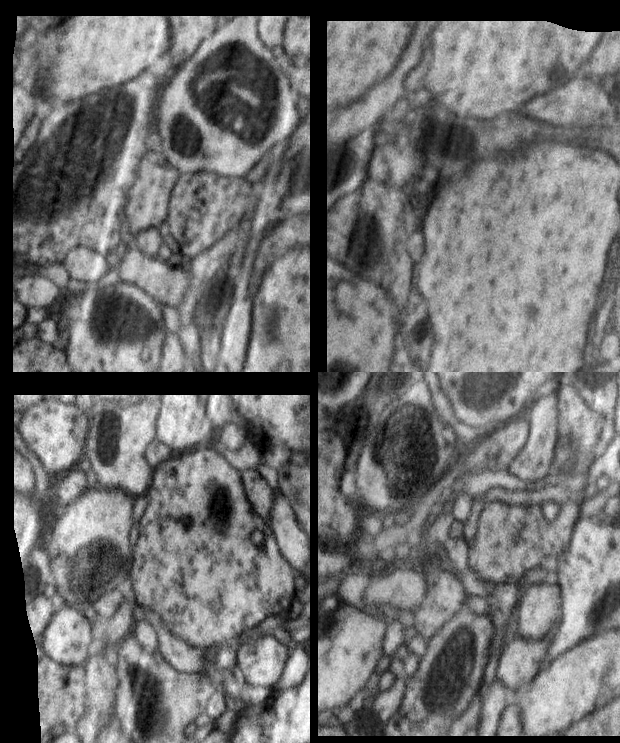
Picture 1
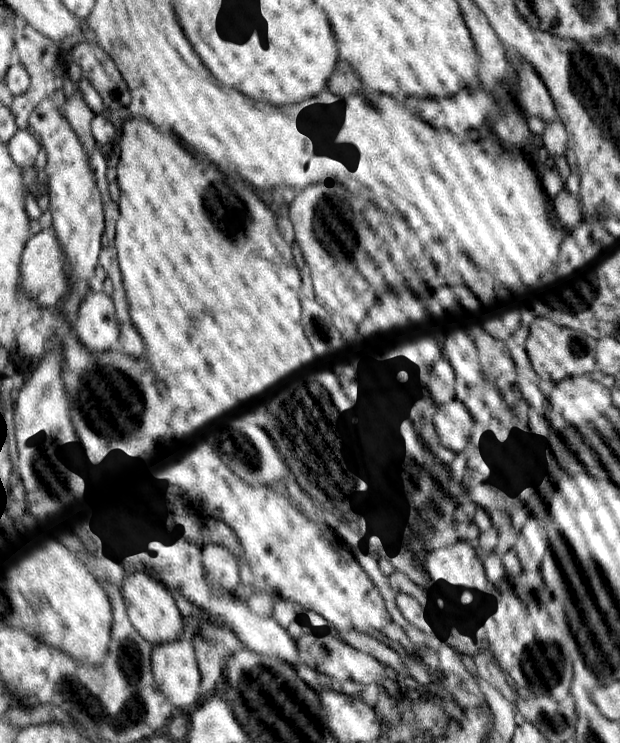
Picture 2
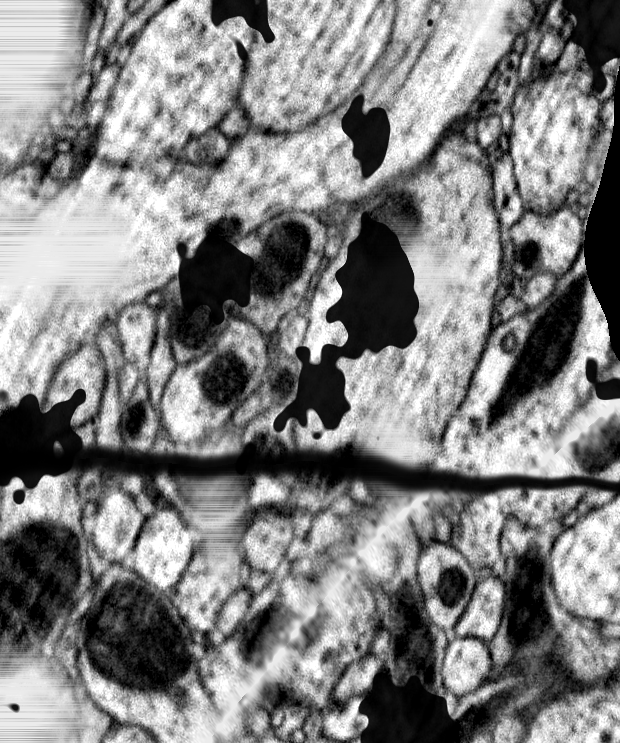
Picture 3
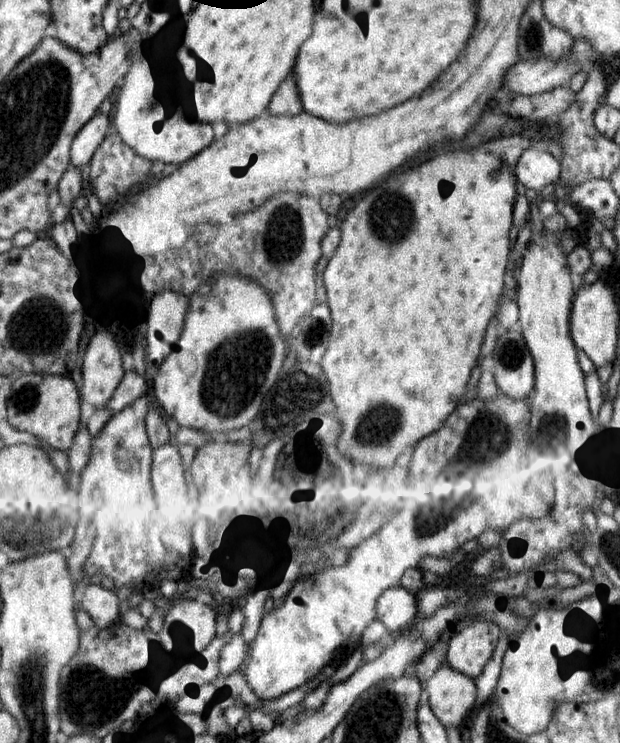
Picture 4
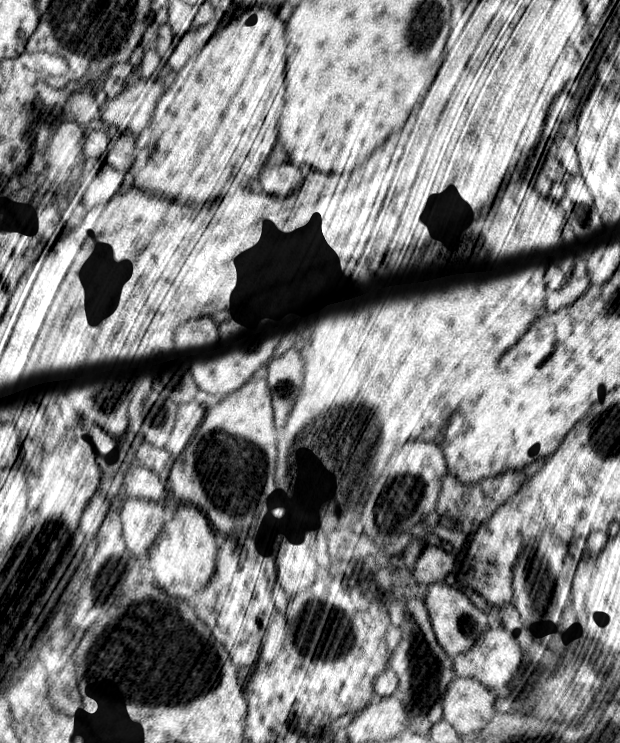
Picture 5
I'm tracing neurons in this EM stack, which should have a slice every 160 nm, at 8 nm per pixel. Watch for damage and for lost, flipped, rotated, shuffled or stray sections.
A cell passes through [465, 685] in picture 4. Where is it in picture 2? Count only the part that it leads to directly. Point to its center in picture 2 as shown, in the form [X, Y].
[175, 673]

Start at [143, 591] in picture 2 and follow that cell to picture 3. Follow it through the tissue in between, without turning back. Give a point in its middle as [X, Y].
[483, 617]

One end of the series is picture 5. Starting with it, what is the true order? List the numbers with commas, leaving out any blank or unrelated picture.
5, 3, 2, 4, 1

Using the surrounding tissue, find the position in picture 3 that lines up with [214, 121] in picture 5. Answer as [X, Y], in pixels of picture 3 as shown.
[158, 107]

